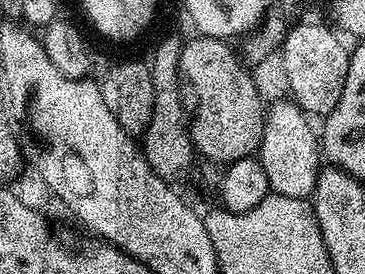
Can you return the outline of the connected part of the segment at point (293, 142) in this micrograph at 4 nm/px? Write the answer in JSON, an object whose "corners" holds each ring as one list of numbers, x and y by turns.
{"corners":[[292,99,277,100,268,105,259,159,267,174,269,191,274,196,309,200,323,167,319,136,312,128,310,117]]}

